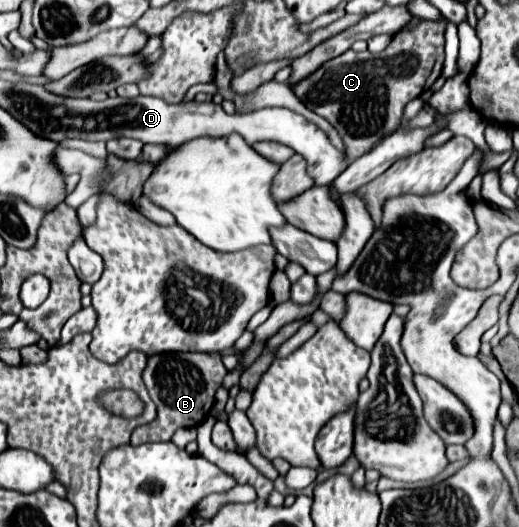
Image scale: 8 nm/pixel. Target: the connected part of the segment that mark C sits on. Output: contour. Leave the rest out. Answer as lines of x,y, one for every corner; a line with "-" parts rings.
420,21
412,31
398,31
382,53
356,53
348,49
340,57
326,61
292,89
310,111
324,117
338,131
348,161
354,161
402,123
404,105
430,89
442,73
442,63
444,23

